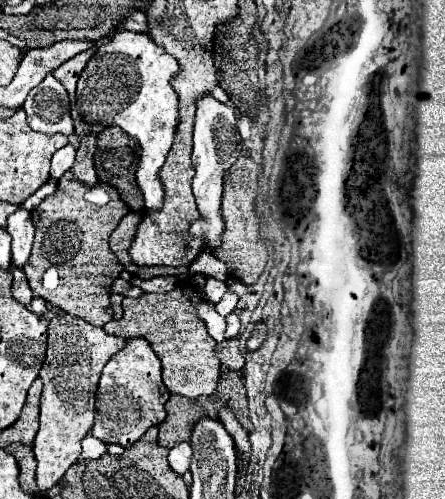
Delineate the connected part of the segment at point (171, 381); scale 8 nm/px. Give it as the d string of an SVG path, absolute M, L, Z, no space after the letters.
M181 282L175 290L165 294L145 294L141 298L123 298L123 318L111 320L103 326L105 332L125 340L137 336L145 338L163 364L163 384L171 394L185 398L209 396L217 388L221 376L221 362L215 356L215 340L207 334L205 324L197 318L191 294L199 292L191 282Z

